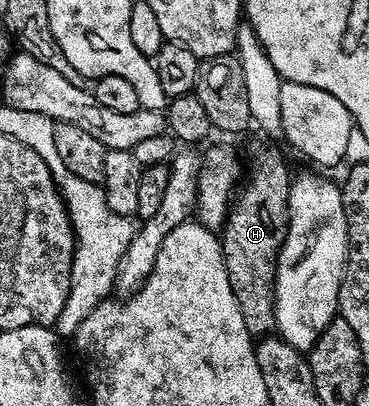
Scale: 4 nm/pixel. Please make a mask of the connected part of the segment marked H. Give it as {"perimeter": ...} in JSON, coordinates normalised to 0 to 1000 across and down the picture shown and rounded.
{"perimeter":[[[696,369],[686,379],[686,431],[650,461],[596,569],[604,650],[659,768],[659,798],[696,828],[718,828],[745,805],[740,692],[751,677],[751,623],[783,569],[783,451],[789,426],[772,389],[751,369]]]}

